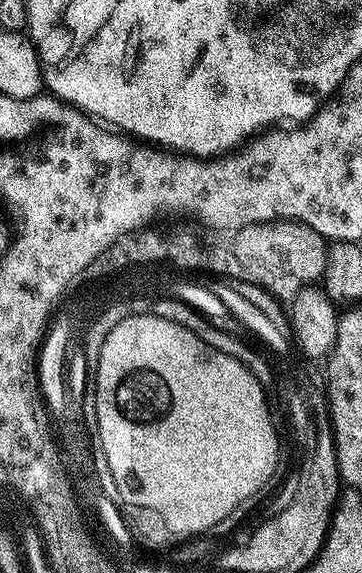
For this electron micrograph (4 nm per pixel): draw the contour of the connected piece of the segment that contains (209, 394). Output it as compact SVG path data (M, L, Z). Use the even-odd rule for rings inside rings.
M152 313L127 317L107 335L95 372L99 437L111 476L120 483L129 483L129 491L137 491L137 499L147 499L153 507L161 507L161 511L169 515L169 524L176 525L178 531L189 531L194 537L204 536L216 523L223 522L236 507L243 506L256 491L263 490L269 478L277 475L279 431L273 428L273 419L269 416L271 403L265 396L262 380L235 357L219 353L219 349L207 345L183 325L175 325L175 321L167 321Z

